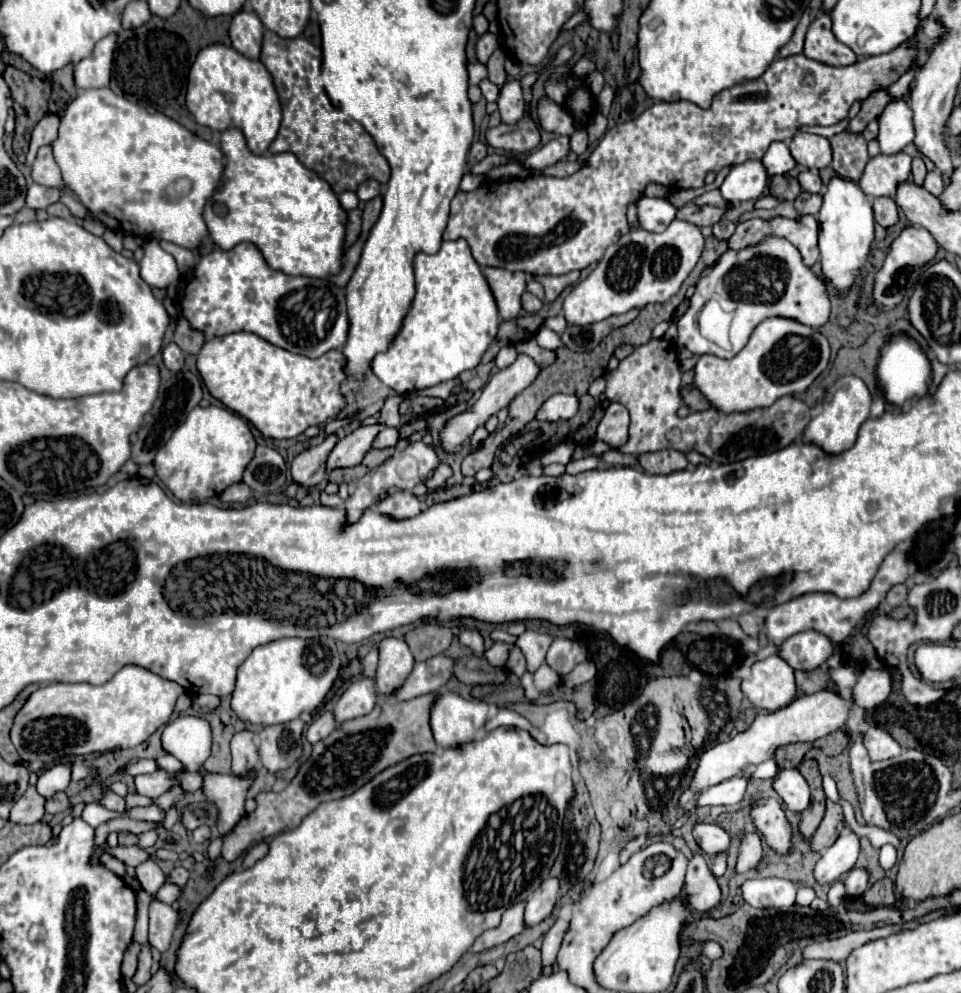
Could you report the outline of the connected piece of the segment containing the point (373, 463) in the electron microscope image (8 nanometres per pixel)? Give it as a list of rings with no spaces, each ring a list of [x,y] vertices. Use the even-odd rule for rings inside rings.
[[[388,447],[388,449],[370,449],[368,455],[366,455],[364,461],[362,461],[362,467],[366,467],[368,471],[372,471],[372,469],[376,469],[380,463],[384,463],[392,453],[394,453],[392,447]]]

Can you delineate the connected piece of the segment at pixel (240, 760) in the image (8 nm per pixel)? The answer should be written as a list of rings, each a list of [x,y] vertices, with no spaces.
[[[242,731],[232,739],[232,769],[230,775],[244,777],[258,765],[258,747],[254,741],[254,733]]]

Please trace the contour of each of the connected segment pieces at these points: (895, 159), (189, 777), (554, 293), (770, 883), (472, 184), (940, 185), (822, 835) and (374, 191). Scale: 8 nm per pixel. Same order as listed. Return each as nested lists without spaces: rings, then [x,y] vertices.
[[[904,153],[876,155],[868,161],[860,187],[870,197],[894,197],[900,183],[910,179],[912,161]]]
[[[203,765],[196,772],[187,773],[186,777],[180,777],[181,788],[184,791],[193,792],[201,788],[204,775],[208,774]]]
[[[572,271],[572,273],[566,273],[566,275],[558,275],[558,277],[552,277],[552,275],[546,275],[546,277],[538,277],[538,281],[542,283],[544,291],[546,291],[546,301],[552,303],[568,285],[574,285],[580,277],[580,271]]]
[[[750,879],[741,887],[742,897],[754,908],[788,909],[794,905],[796,887],[788,879]]]
[[[466,173],[460,183],[459,189],[464,192],[473,191],[482,185],[485,181],[484,176]]]
[[[930,171],[930,173],[926,175],[924,189],[930,191],[934,197],[940,197],[940,195],[944,193],[944,181],[940,179],[940,173],[938,173],[938,171]]]
[[[828,801],[826,815],[824,815],[820,827],[816,829],[814,837],[812,837],[812,851],[822,851],[822,849],[830,847],[838,839],[838,835],[840,835],[842,829],[844,829],[842,807],[838,803]]]
[[[368,179],[368,181],[364,181],[364,183],[358,185],[356,195],[358,195],[362,201],[368,201],[368,199],[380,195],[380,183],[376,183],[374,179]]]

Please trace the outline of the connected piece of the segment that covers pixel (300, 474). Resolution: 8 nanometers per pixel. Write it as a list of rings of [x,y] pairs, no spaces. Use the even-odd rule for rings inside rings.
[[[328,435],[320,445],[296,455],[290,467],[292,481],[304,487],[318,485],[326,475],[326,457],[336,445],[336,441],[338,441],[336,435]]]

